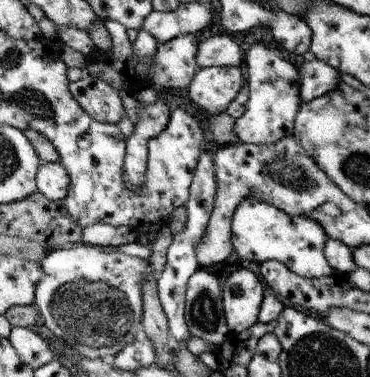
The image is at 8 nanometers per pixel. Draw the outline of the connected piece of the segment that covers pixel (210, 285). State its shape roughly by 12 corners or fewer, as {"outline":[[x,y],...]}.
{"outline":[[198,268],[187,284],[190,334],[212,346],[230,333],[222,286]]}

